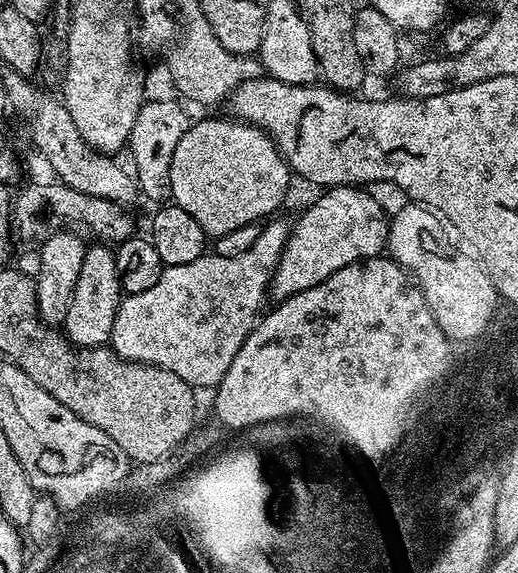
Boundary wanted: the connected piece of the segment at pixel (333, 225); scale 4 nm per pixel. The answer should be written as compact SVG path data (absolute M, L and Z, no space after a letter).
M330 186L314 206L309 206L301 214L301 219L291 226L291 233L285 240L285 251L273 273L271 294L274 299L284 300L293 294L303 292L339 272L339 268L347 268L351 264L361 262L365 258L378 257L389 244L390 215L368 194L368 189L355 186Z

